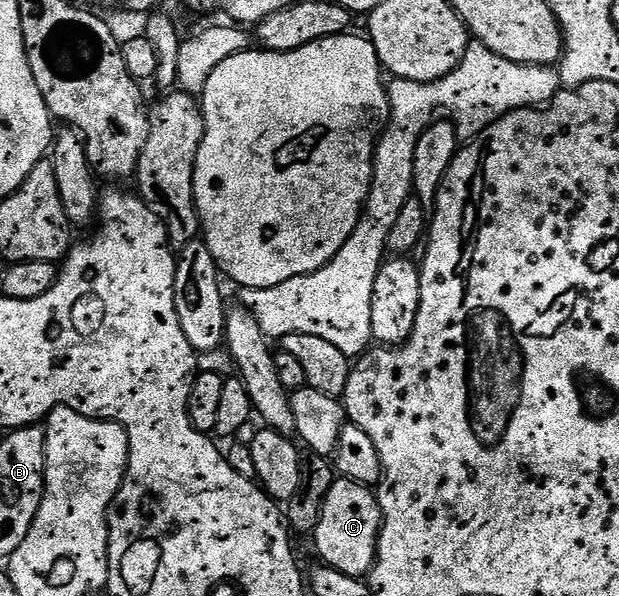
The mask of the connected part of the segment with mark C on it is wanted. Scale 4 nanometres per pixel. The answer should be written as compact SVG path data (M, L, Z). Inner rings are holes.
M337 478L326 494L322 518L314 533L316 552L329 568L347 576L367 577L376 561L376 543L380 537L380 502L377 493L367 484Z

